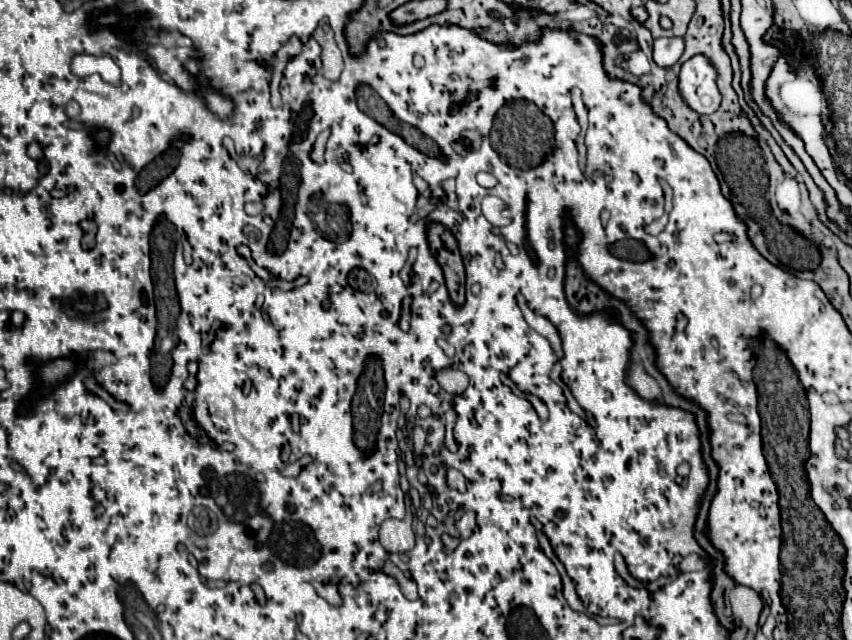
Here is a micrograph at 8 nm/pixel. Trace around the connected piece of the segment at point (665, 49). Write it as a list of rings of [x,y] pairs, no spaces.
[[[672,36],[672,38],[658,38],[654,42],[654,60],[662,68],[674,66],[684,52],[684,38]]]

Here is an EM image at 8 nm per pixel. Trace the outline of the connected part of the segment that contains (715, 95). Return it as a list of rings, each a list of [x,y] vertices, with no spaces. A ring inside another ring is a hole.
[[[696,54],[686,60],[680,70],[680,94],[688,106],[700,114],[712,114],[720,108],[722,94],[716,84],[716,66],[704,56]]]

